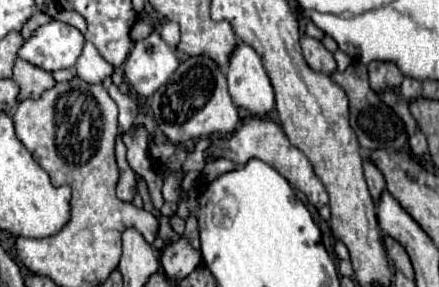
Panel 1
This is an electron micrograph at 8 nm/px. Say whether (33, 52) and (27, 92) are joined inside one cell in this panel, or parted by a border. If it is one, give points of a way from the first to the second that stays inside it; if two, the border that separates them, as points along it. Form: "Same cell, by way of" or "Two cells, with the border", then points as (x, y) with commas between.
Two cells, with the border (18, 58), (28, 61), (29, 63), (31, 63), (32, 66), (39, 67), (39, 69), (44, 69), (45, 71), (52, 72)

